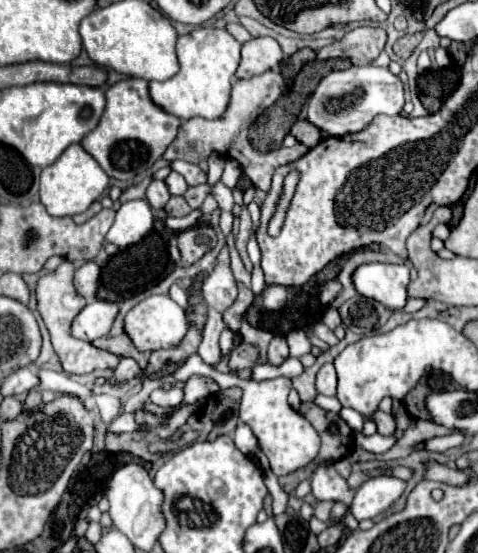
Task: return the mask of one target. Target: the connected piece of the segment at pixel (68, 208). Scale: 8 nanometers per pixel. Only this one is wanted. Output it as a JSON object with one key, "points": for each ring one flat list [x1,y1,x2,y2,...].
{"points":[[71,145,63,151,63,155,49,167,41,171,41,203,53,217,77,215,85,213,93,201,97,201,109,187,107,173,95,163,95,159,79,145]]}

